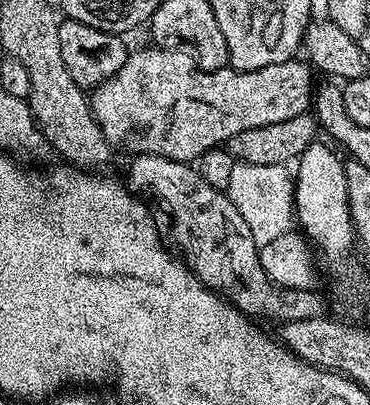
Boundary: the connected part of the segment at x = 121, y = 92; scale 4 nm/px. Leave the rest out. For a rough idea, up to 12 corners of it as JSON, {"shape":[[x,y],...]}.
{"shape":[[133,50],[90,95],[117,152],[179,163],[313,106],[293,57]]}

